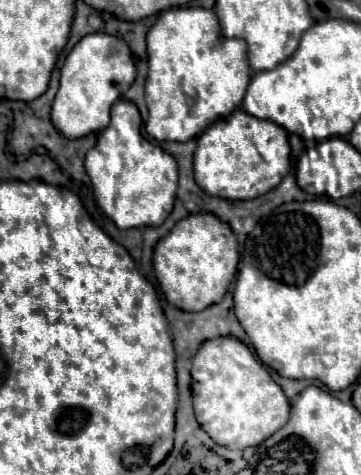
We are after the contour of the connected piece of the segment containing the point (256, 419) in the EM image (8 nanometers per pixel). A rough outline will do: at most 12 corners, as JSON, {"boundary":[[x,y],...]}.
{"boundary":[[206,340],[194,412],[216,444],[260,446],[290,402],[244,342]]}

